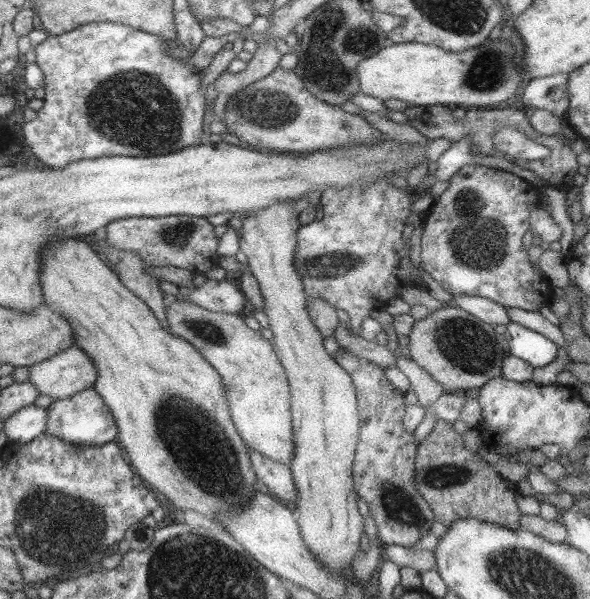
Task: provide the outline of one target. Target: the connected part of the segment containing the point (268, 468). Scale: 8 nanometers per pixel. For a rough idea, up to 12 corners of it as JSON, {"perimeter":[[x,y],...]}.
{"perimeter":[[250,448],[257,480],[291,506],[295,486],[289,466]]}

